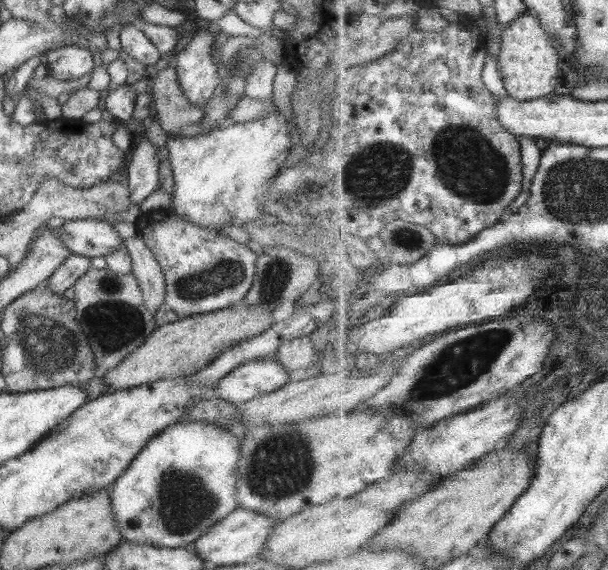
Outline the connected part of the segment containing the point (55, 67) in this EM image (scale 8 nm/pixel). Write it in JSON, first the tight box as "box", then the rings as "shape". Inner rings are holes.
{"box":[45,44,93,80],"shape":[[[66,44],[45,53],[48,75],[56,80],[74,80],[90,73],[93,67],[91,48],[81,44]]]}

